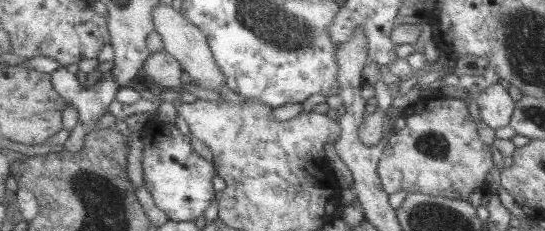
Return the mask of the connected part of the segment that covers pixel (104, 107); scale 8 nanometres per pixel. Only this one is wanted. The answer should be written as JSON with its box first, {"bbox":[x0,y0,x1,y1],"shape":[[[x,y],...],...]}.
{"bbox":[51,66,121,133],"shape":[[[64,66],[51,74],[56,91],[79,111],[80,121],[87,133],[94,131],[98,119],[108,113],[110,103],[116,99],[121,88],[113,73],[102,73],[98,81],[88,88],[80,85],[80,75],[71,73]]]}

